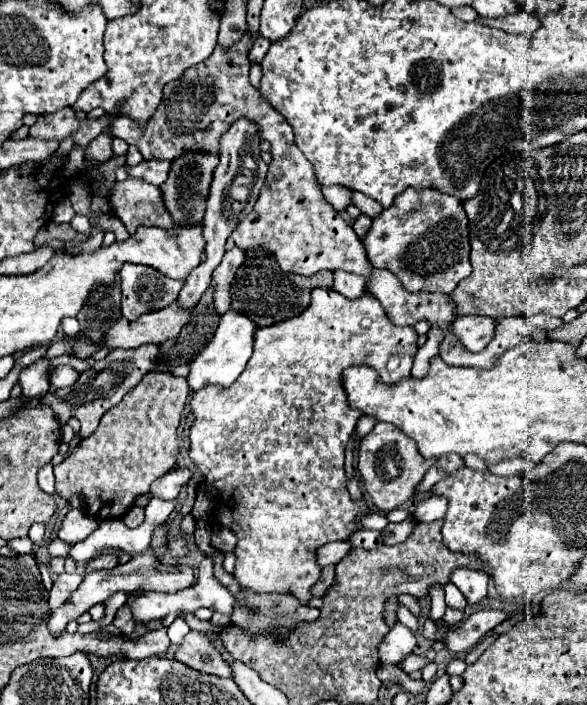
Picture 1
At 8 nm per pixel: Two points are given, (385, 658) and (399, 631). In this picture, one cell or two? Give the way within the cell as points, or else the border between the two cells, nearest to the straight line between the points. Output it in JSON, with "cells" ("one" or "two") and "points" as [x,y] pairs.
{"cells":"one","points":[[393,646]]}

